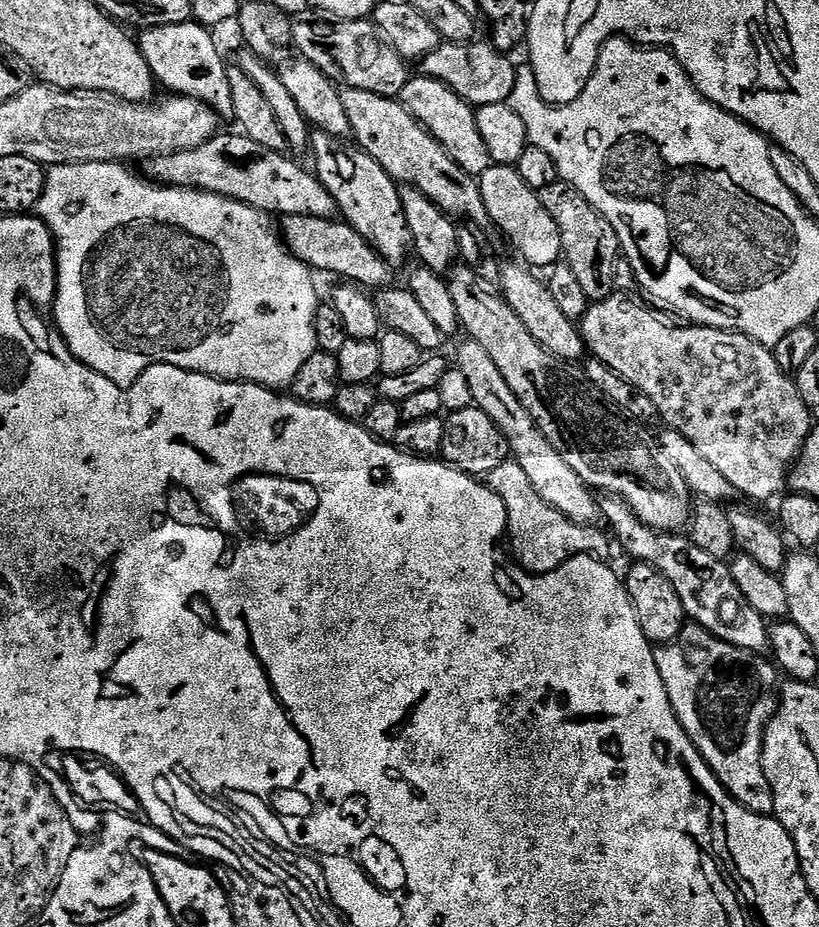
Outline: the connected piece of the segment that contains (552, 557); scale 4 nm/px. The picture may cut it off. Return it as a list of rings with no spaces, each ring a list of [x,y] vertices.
[[[512,458],[512,466],[508,466],[508,460],[502,462],[502,466],[494,466],[494,470],[489,472],[486,480],[487,483],[495,489],[496,493],[504,499],[504,505],[508,511],[508,530],[507,539],[512,539],[511,551],[514,553],[515,559],[520,567],[527,568],[533,574],[541,572],[553,572],[555,568],[560,568],[568,560],[573,560],[576,556],[595,553],[595,548],[600,548],[604,544],[604,536],[599,532],[598,527],[589,526],[585,532],[578,530],[578,524],[570,526],[560,518],[560,512],[554,514],[554,511],[548,510],[548,500],[544,496],[534,496],[534,490],[530,490],[532,482],[526,482],[528,474],[522,474],[522,470],[518,470],[518,466],[514,466],[514,458]]]

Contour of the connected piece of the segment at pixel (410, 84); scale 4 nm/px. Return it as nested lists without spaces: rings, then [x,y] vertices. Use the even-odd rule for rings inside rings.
[[[413,75],[401,90],[399,99],[471,176],[479,178],[487,168],[493,167],[492,155],[476,120],[476,108],[445,80],[437,76]]]

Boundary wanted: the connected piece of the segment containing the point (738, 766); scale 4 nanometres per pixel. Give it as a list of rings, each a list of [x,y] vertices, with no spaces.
[[[688,622],[684,625],[682,632],[678,635],[676,640],[668,644],[663,649],[664,652],[655,657],[654,662],[660,667],[660,680],[663,688],[668,694],[668,700],[672,713],[675,714],[677,720],[684,728],[684,734],[689,736],[693,742],[695,742],[697,748],[700,749],[700,753],[708,761],[712,771],[715,772],[716,777],[720,780],[721,784],[732,793],[745,807],[751,808],[753,812],[763,813],[765,810],[771,809],[774,804],[773,795],[773,781],[770,779],[769,773],[765,771],[764,767],[764,736],[768,732],[768,724],[775,718],[776,712],[780,709],[780,696],[778,695],[778,684],[776,688],[776,682],[778,680],[778,668],[771,659],[767,660],[768,656],[751,652],[748,649],[742,649],[738,646],[731,644],[730,642],[721,639],[720,636],[709,632],[703,626],[698,623]]]

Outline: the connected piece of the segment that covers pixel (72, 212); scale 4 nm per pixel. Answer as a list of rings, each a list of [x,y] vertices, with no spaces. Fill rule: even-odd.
[[[123,163],[114,164],[53,164],[47,169],[44,177],[44,193],[38,205],[39,219],[43,220],[48,228],[52,231],[52,237],[56,241],[57,251],[57,271],[54,281],[56,292],[56,320],[55,327],[58,329],[63,341],[68,345],[68,349],[72,351],[82,363],[95,369],[96,372],[102,373],[103,376],[110,378],[113,382],[121,386],[131,386],[140,379],[140,375],[145,372],[151,364],[173,364],[179,368],[188,368],[191,372],[205,372],[207,376],[215,376],[222,380],[231,380],[233,382],[251,382],[254,384],[262,384],[273,390],[280,390],[291,385],[292,379],[298,374],[298,370],[302,370],[302,366],[306,366],[306,358],[310,358],[310,354],[314,354],[318,350],[318,341],[316,338],[316,314],[318,311],[318,303],[316,304],[316,284],[312,281],[314,277],[313,269],[300,259],[288,246],[285,237],[282,235],[278,224],[275,224],[273,217],[269,213],[264,212],[261,208],[256,208],[253,204],[245,204],[242,200],[233,199],[230,196],[221,196],[217,192],[207,192],[193,186],[167,186],[163,188],[160,184],[151,184],[148,180],[143,180],[140,176],[135,176],[131,172],[131,167],[125,166]]]

